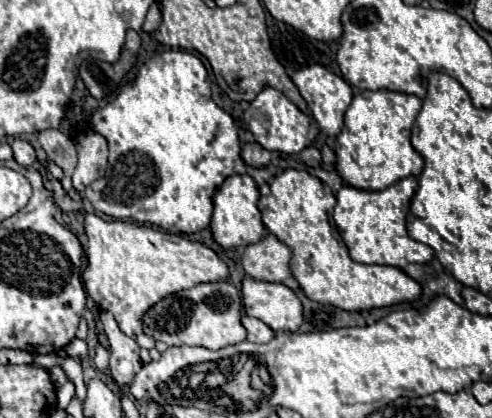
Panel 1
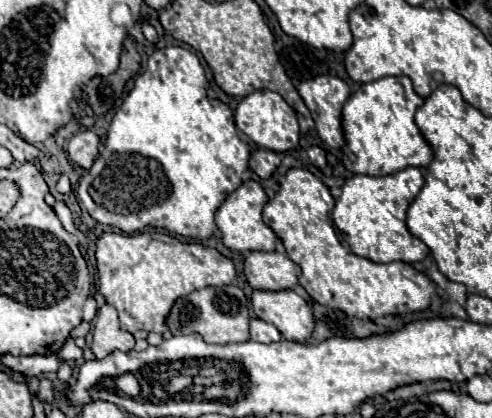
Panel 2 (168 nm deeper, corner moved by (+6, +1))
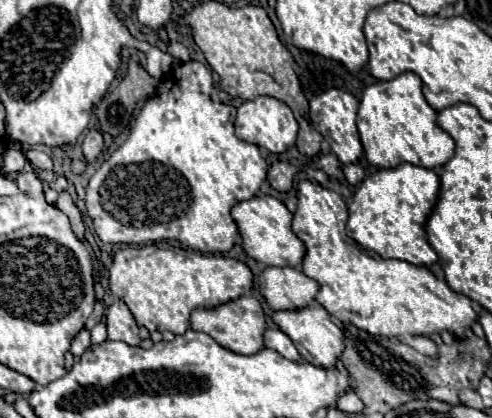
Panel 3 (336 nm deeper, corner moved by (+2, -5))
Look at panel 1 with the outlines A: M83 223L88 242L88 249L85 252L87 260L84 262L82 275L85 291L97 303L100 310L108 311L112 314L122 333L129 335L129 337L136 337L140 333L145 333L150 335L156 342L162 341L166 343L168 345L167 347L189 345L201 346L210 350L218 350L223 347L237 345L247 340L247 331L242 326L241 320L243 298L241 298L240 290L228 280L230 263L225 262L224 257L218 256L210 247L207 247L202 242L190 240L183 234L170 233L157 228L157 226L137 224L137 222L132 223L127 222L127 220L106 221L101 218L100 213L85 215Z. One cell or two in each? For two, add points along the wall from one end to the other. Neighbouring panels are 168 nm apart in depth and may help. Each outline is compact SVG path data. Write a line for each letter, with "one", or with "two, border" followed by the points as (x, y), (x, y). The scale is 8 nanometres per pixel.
A: two, border (227, 280), (200, 282), (184, 290), (164, 296), (142, 316), (141, 327), (143, 332)

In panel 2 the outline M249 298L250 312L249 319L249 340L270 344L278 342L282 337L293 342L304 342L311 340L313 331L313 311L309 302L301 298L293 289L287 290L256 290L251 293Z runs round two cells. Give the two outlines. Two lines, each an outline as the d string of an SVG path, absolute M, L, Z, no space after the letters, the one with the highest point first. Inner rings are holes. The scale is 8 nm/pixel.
M293 289L256 290L249 298L252 316L274 324L282 337L293 342L311 340L313 311Z
M250 316L249 319L249 340L270 344L282 339L282 334L278 328L270 322L261 320L261 318Z

